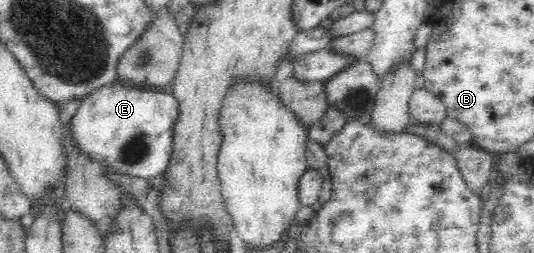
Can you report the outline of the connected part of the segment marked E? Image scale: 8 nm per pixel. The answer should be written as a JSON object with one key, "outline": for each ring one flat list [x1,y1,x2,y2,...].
{"outline":[[122,82,101,86,83,97,79,108,71,118,73,135,87,157,103,167,111,166,114,172,149,179,165,173,173,154,173,130,179,118,179,101,172,93,160,89,137,89]]}

